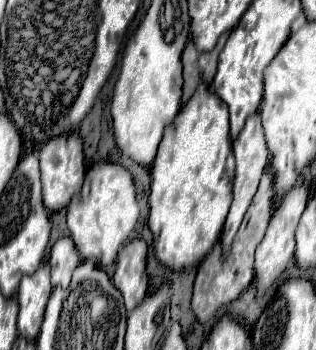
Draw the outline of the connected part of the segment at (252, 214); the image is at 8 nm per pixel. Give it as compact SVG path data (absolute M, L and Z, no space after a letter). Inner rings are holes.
M269 166L265 168L263 176L261 176L261 182L259 182L259 188L257 188L257 194L241 222L241 228L237 232L237 240L233 244L233 248L229 250L229 254L223 254L223 248L221 244L215 244L213 250L203 258L203 270L201 270L201 264L197 268L197 276L195 276L195 286L193 286L193 300L191 300L191 308L197 316L199 322L207 322L209 318L213 318L215 310L223 304L229 304L233 302L253 280L255 272L253 272L253 252L257 248L257 244L261 242L263 234L265 234L265 228L267 228L267 222L273 214L273 196L275 196L275 190L273 190L273 174L269 170Z

